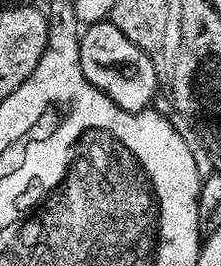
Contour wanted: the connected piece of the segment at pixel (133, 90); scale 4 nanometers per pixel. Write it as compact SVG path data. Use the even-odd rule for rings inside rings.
M109 19L98 21L91 24L85 29L86 33L81 33L78 45L80 46L80 66L84 78L88 78L88 82L92 86L96 86L108 98L112 98L112 102L116 102L116 106L120 106L126 112L145 112L151 107L150 99L154 96L154 91L159 91L158 76L154 72L152 62L148 58L148 54L144 54L144 50L140 50L140 46L136 46L136 42L128 42L128 38L124 38L124 34L120 30L116 30L116 26L110 23Z

